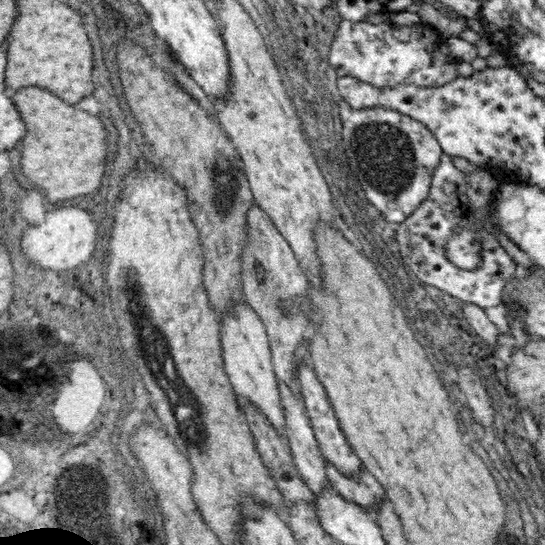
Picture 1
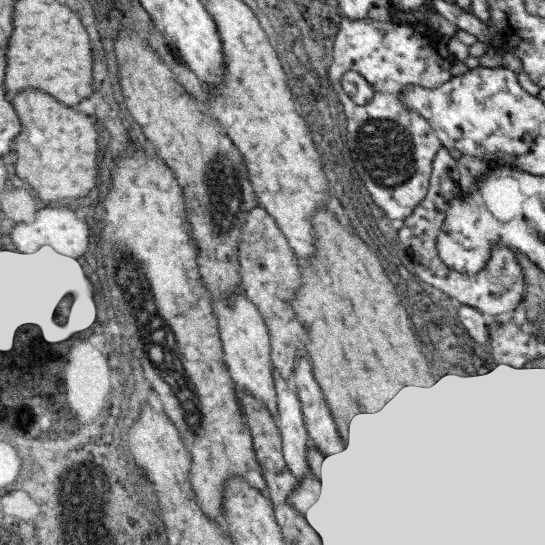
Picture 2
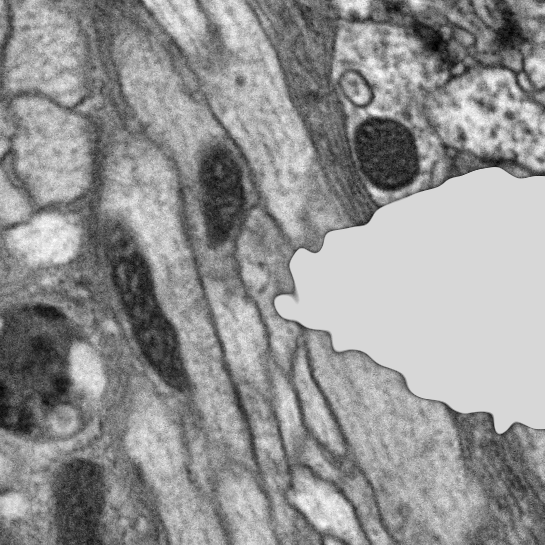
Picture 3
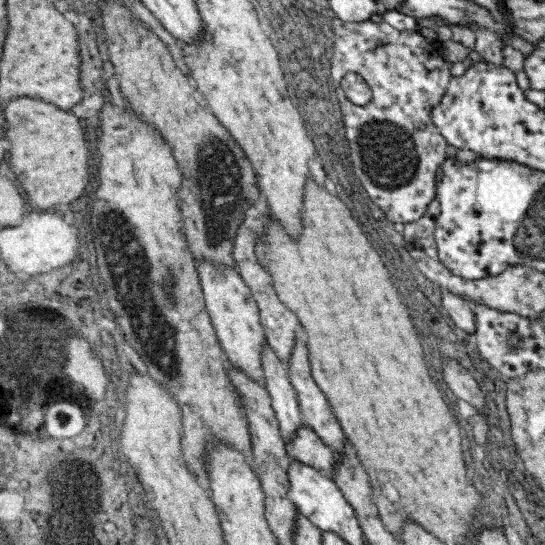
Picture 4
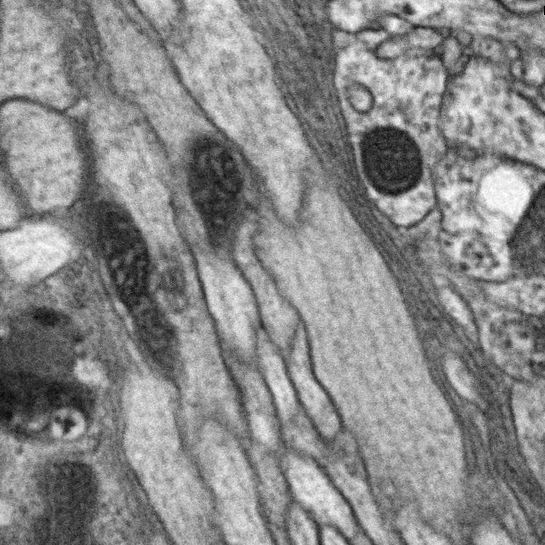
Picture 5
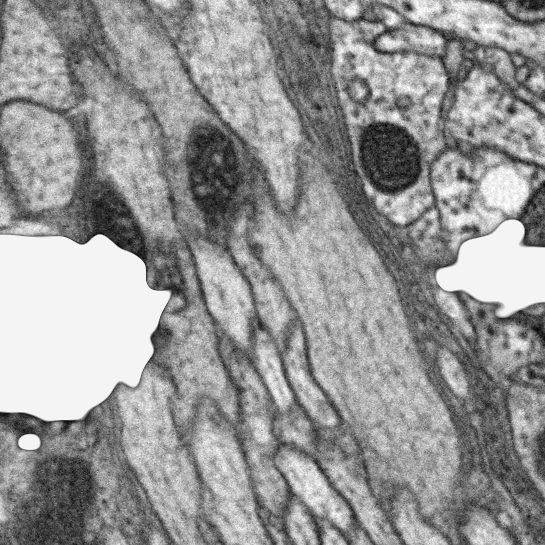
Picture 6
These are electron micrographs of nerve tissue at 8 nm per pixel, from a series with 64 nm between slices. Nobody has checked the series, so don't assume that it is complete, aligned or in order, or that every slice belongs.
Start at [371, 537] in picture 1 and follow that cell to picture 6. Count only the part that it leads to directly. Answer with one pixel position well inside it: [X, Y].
[304, 479]

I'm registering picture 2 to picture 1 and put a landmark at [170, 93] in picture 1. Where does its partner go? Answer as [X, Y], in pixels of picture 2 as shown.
[172, 98]

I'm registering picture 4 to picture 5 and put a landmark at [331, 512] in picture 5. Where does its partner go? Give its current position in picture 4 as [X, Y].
[333, 515]

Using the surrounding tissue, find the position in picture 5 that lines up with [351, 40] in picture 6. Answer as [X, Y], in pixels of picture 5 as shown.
[354, 50]

